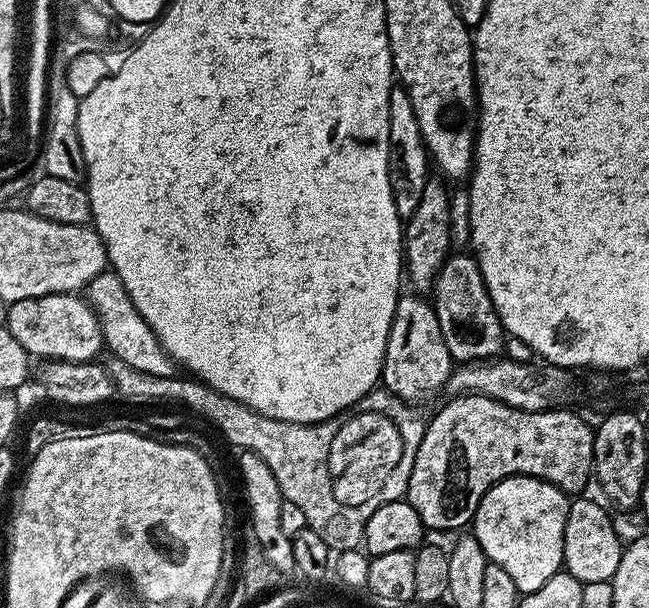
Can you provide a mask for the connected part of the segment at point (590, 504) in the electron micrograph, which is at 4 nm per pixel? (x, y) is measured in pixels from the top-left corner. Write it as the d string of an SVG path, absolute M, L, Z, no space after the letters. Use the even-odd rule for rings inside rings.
M584 498L573 499L568 505L568 517L564 527L562 568L574 578L578 578L578 582L583 585L590 582L606 582L611 580L613 574L618 570L622 539L620 540L611 518L608 517L609 509L599 499L597 499L598 501L580 499Z

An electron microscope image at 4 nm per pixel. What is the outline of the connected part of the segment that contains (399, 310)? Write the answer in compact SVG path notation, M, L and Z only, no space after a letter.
M401 295L396 301L380 378L387 391L407 404L416 406L421 403L419 400L428 400L440 391L445 391L454 371L454 361L446 348L445 339L442 338L433 305L419 295L411 295Z

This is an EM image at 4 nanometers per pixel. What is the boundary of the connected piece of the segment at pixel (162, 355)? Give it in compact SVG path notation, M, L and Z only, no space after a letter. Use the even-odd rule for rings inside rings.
M106 270L93 278L88 283L86 299L100 323L104 348L111 355L122 358L122 362L126 362L126 366L134 366L134 370L142 370L142 374L154 374L158 378L177 375L176 361L170 358L170 354L166 354L154 330L150 330L146 318L138 314L138 306L130 302L130 294L126 294L126 286L122 286L122 278L118 278L116 272Z

